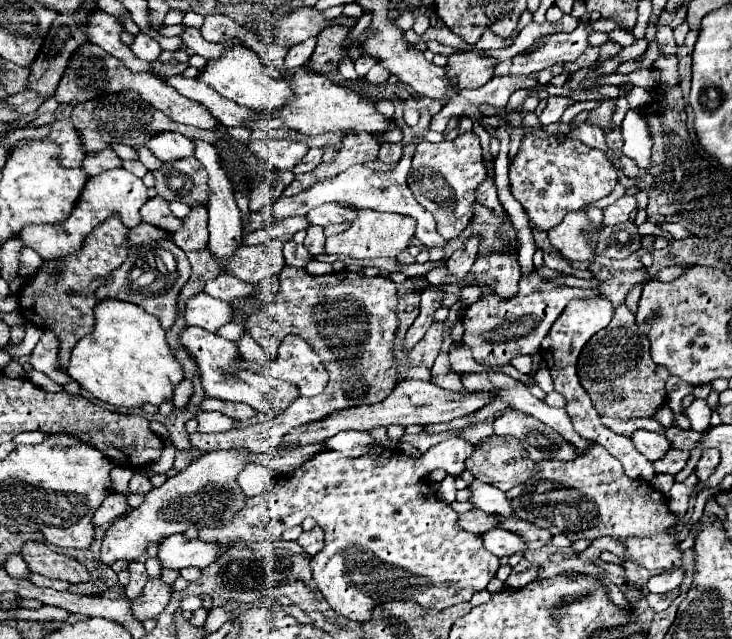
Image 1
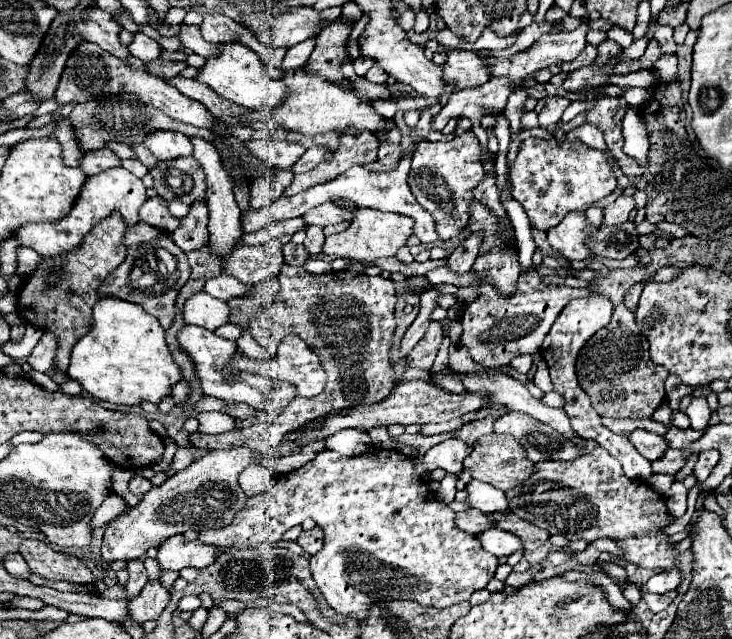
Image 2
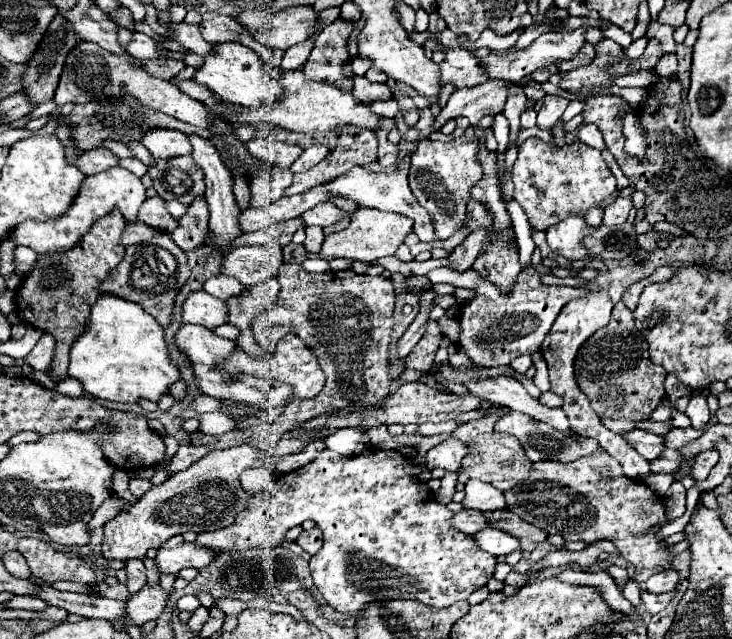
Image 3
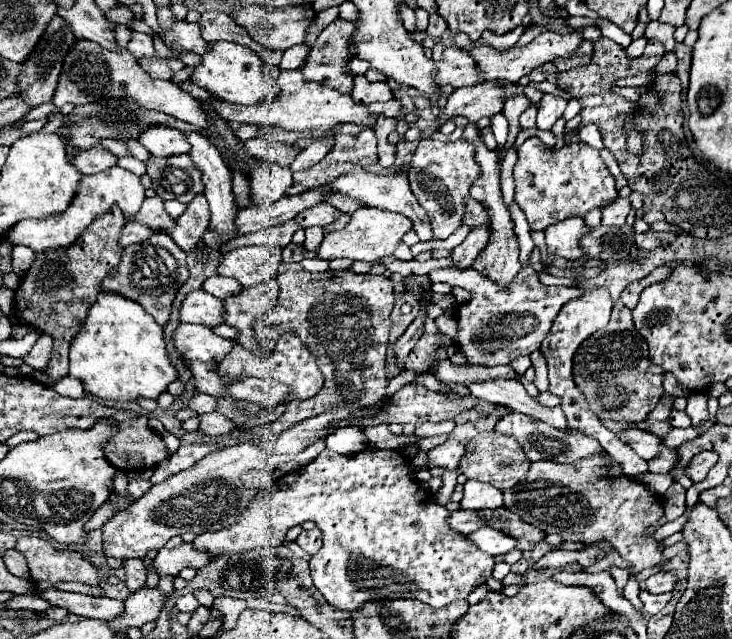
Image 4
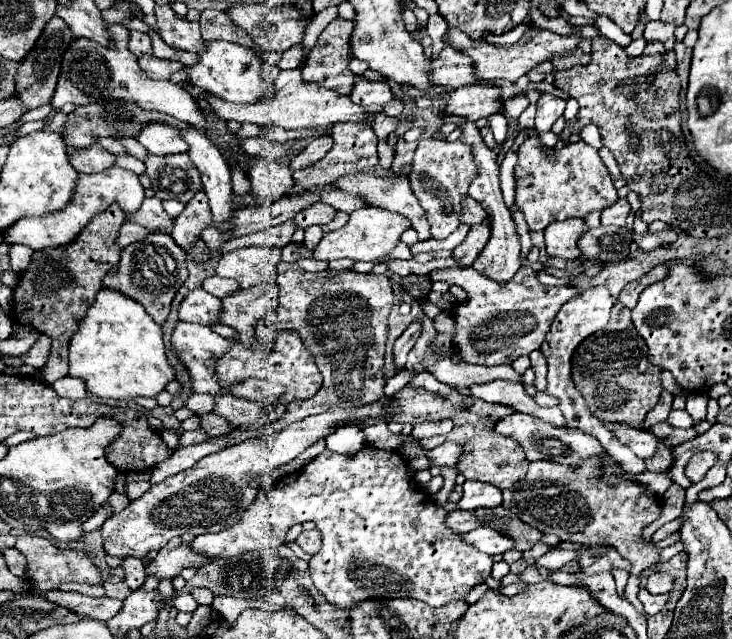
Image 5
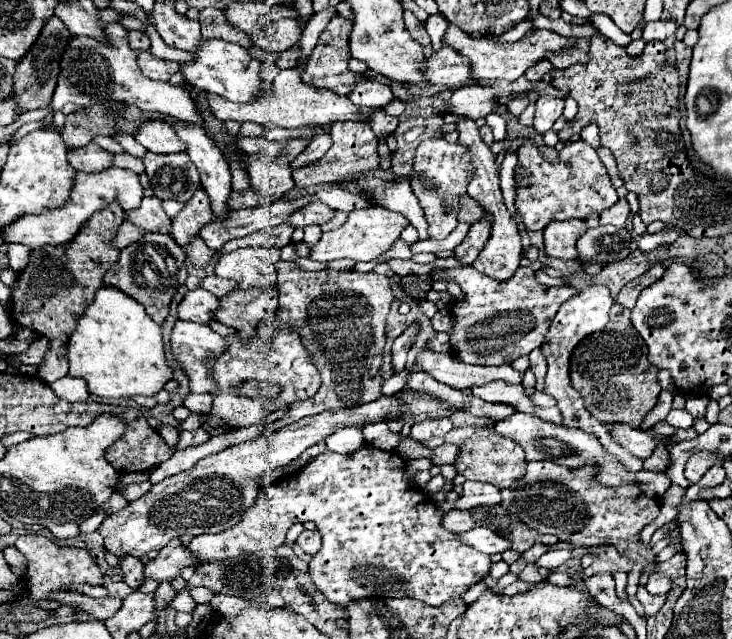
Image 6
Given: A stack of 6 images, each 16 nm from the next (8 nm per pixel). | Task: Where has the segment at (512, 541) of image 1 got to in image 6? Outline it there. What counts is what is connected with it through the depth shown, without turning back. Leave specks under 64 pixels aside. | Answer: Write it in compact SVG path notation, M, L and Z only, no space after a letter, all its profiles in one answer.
M472 528L472 530L460 532L458 536L460 536L460 542L464 542L484 554L498 554L498 552L504 552L506 548L510 548L510 542L504 540L502 536L498 536L490 528Z

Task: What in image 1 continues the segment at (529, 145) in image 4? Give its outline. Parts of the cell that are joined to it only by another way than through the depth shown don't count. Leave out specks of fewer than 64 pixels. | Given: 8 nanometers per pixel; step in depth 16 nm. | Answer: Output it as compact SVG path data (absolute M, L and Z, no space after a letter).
M528 136L522 140L510 164L510 184L514 198L524 206L530 222L538 230L550 230L560 224L568 212L584 210L608 196L616 186L616 172L602 150L590 148L578 140L564 138L564 142L558 142L556 136Z

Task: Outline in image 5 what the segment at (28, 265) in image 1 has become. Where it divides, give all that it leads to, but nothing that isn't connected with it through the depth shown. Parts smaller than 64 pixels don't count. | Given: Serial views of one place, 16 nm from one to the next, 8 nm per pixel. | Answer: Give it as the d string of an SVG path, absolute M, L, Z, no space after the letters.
M8 244L8 256L10 256L10 266L16 274L20 274L32 258L32 250L22 244Z

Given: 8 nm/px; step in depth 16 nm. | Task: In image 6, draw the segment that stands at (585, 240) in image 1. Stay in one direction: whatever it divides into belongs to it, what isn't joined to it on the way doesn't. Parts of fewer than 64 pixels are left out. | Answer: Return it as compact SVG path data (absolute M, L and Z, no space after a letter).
M554 220L544 228L544 248L552 258L576 258L576 240L588 230L584 220Z

